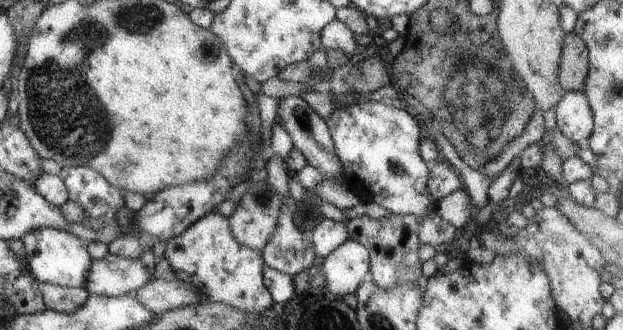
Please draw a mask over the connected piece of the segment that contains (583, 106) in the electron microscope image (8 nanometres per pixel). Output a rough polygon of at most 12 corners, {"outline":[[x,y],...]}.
{"outline":[[567,92],[553,111],[558,132],[587,142],[594,120],[583,92]]}

